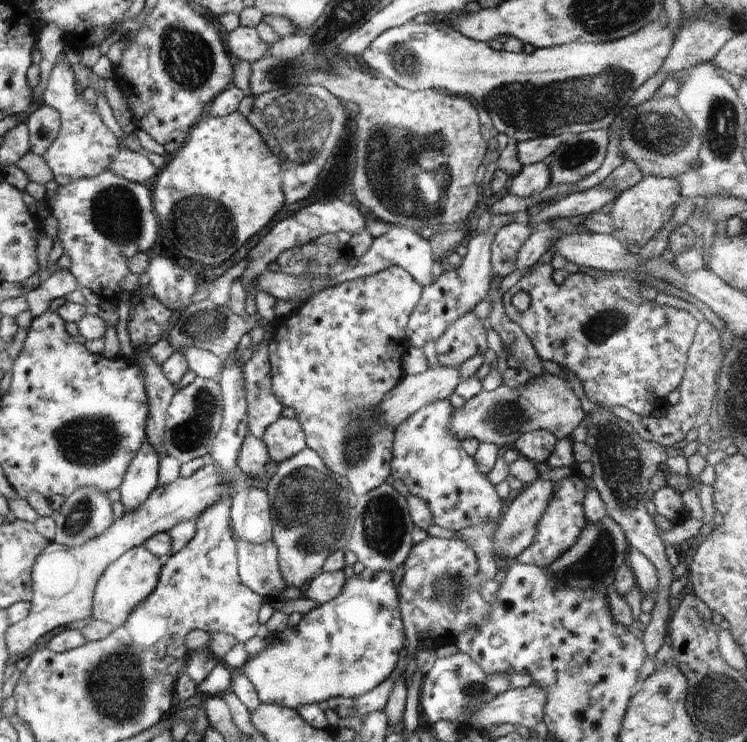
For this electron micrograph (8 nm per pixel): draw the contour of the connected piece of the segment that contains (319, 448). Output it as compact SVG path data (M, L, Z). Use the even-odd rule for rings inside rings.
M391 266L381 270L378 274L369 277L355 278L351 281L342 281L337 285L326 287L318 291L313 297L305 303L301 303L293 312L284 316L281 321L275 324L274 334L268 341L268 352L271 366L271 383L275 397L284 405L290 406L296 413L295 418L302 425L305 432L307 446L310 447L324 461L329 471L343 476L350 485L352 492L356 497L374 490L385 482L388 475L391 474L391 460L393 455L393 442L395 435L392 427L383 427L377 417L377 406L380 401L398 384L403 377L403 368L401 365L404 353L410 349L410 344L406 340L405 333L410 313L418 304L421 297L423 286L420 286L414 277L403 268Z

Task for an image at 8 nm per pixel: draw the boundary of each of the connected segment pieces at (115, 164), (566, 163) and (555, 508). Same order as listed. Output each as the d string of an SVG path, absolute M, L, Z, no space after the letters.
M130 149L119 151L113 158L109 170L126 177L133 183L142 184L150 182L160 171L148 161L148 157Z
M592 129L584 131L584 134L574 133L574 136L570 136L566 143L558 146L551 154L549 162L550 184L574 185L584 176L596 172L604 162L609 133L607 129Z
M573 475L569 479L561 480L555 484L555 496L551 499L549 506L543 512L543 516L536 523L537 533L534 542L523 550L516 558L519 563L536 565L546 569L554 561L557 561L581 535L582 529L587 525L583 511L583 500L587 487L582 478Z

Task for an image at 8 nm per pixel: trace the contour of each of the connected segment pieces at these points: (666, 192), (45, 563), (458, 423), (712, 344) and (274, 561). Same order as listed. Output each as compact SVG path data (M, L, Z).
M646 175L640 182L622 191L617 199L606 209L612 219L612 235L622 245L636 244L643 246L653 236L656 236L662 226L672 216L672 210L678 204L681 192L675 177L657 177Z
M206 463L191 476L178 477L170 484L157 487L150 496L135 510L123 513L122 518L113 523L95 539L77 547L64 547L49 541L49 546L38 556L32 572L33 600L32 612L25 619L14 624L6 632L5 642L15 660L24 652L30 652L36 640L50 632L50 628L68 626L72 622L92 618L93 594L101 574L108 565L120 558L127 550L143 545L151 536L169 530L182 521L197 518L223 495L233 498L241 489L264 489L271 477L274 464L268 464L259 477L245 475L236 465L231 473L223 473L216 465Z
M544 372L542 376L530 380L522 389L500 385L493 391L480 391L467 400L461 409L455 409L448 430L460 442L476 439L480 443L502 447L514 444L522 434L536 429L548 430L558 441L568 438L586 416L568 382Z
M704 317L698 322L695 335L687 352L686 368L679 386L680 400L669 408L666 416L660 418L652 415L640 416L623 406L613 406L611 411L624 422L630 423L634 432L645 441L654 441L662 446L674 446L686 438L686 433L692 428L708 422L712 416L712 399L718 390L718 374L722 368L725 350L722 347L720 333L716 326Z
M236 539L237 567L244 585L258 596L278 598L287 585L281 577L278 551L274 541L263 545L251 545Z

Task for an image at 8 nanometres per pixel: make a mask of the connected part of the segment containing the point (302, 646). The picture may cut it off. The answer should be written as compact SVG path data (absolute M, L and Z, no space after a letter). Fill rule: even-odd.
M364 569L360 574L353 575L345 580L342 592L334 598L334 600L326 602L326 604L319 605L312 609L309 613L302 615L298 625L293 628L286 628L281 633L274 635L271 645L261 654L250 656L244 666L244 674L250 679L250 682L256 689L259 701L267 705L280 705L289 709L297 710L299 706L309 705L312 703L319 704L324 700L331 698L356 698L365 695L367 692L376 688L382 681L385 681L392 671L396 668L397 662L401 658L399 653L406 646L405 642L405 628L401 617L401 608L399 607L399 590L394 585L392 573L386 571L374 572L370 569Z

